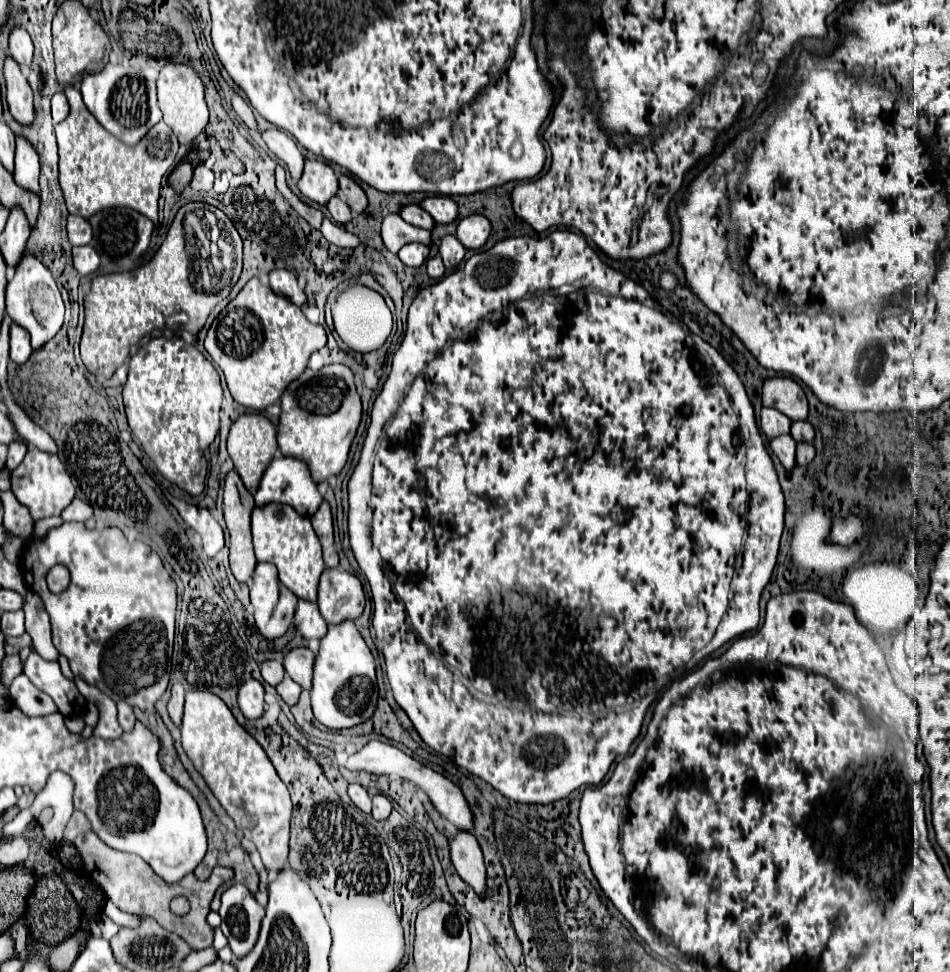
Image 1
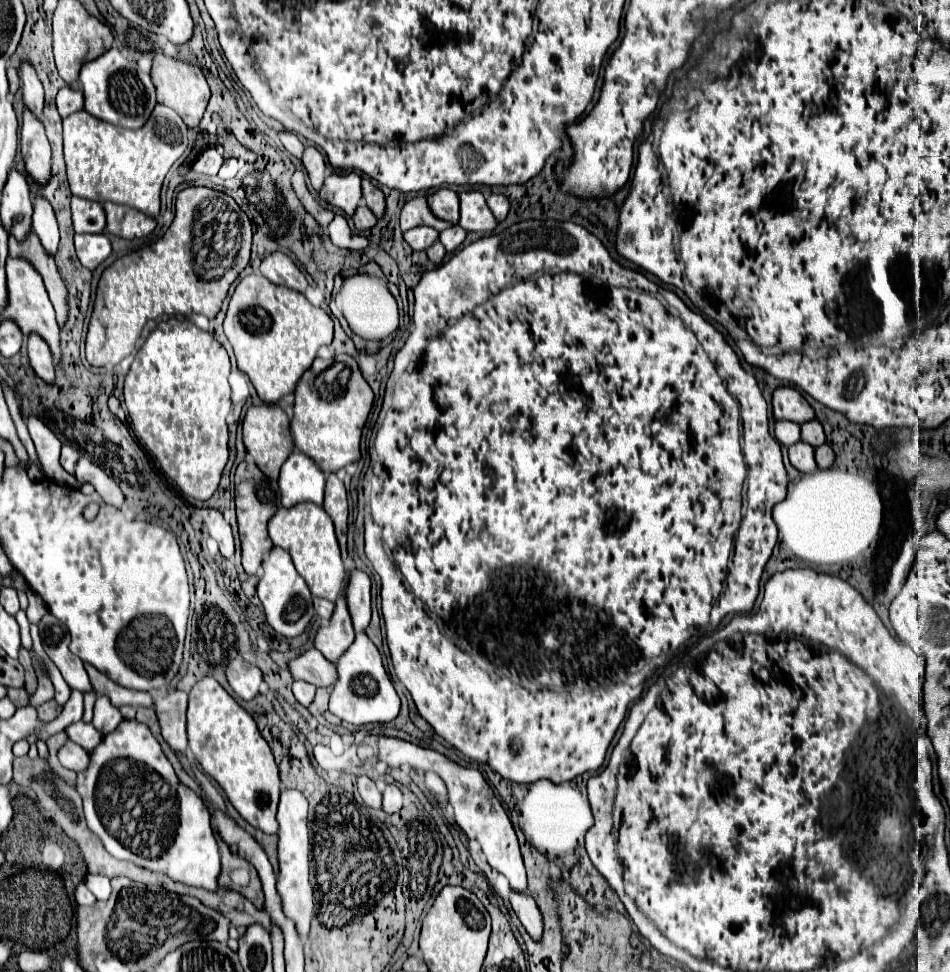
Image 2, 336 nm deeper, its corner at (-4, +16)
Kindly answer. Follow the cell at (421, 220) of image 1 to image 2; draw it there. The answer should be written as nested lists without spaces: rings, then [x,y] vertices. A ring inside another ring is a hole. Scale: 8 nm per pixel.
[[[437,190],[427,196],[433,214],[441,220],[451,220],[451,224],[459,222],[459,194],[453,190]]]

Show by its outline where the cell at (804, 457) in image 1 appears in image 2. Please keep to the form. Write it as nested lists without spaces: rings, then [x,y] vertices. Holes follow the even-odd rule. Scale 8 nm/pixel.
[[[823,444],[823,446],[819,446],[819,448],[815,450],[815,460],[817,460],[817,466],[819,466],[821,470],[831,468],[833,462],[835,462],[835,452],[831,450],[829,444]]]

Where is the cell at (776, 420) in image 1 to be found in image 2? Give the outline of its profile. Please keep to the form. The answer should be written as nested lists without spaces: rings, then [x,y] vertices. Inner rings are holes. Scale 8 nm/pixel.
[[[781,420],[775,424],[775,438],[785,446],[797,444],[801,438],[801,426],[795,422],[783,422]]]

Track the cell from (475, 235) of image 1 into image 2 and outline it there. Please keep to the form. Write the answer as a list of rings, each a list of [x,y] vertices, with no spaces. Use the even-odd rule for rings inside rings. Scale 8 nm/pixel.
[[[491,194],[487,198],[487,204],[489,204],[491,212],[495,214],[497,222],[503,222],[507,218],[507,212],[509,212],[509,200],[507,200],[507,196],[503,196],[503,194]]]

